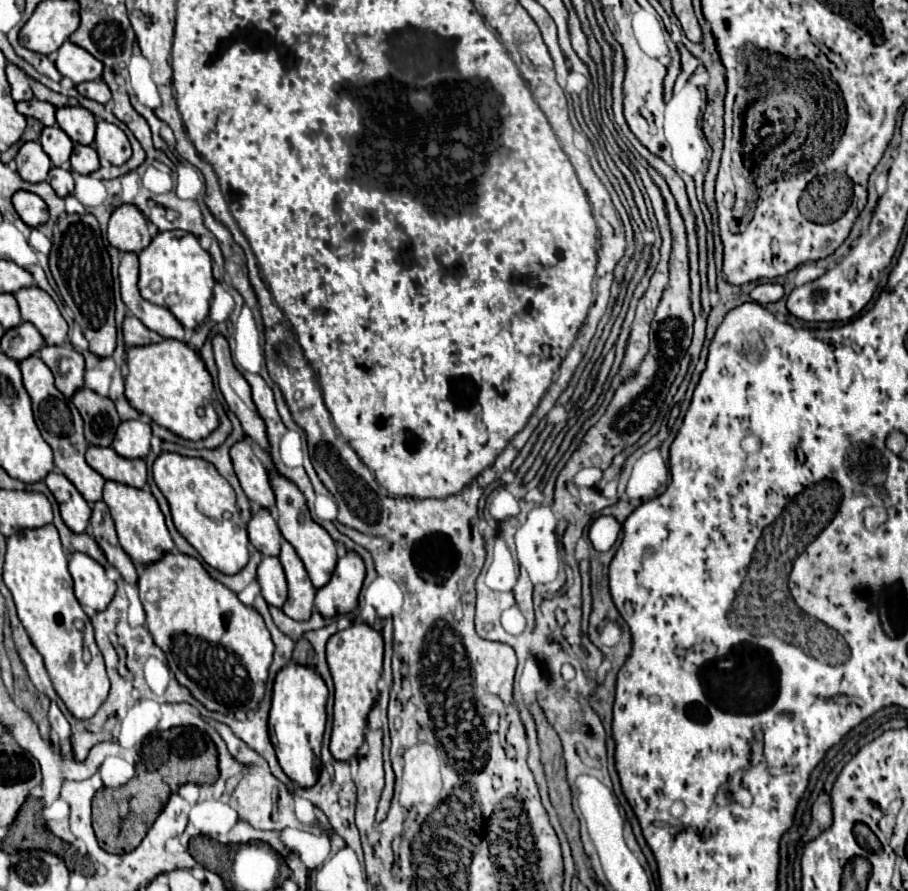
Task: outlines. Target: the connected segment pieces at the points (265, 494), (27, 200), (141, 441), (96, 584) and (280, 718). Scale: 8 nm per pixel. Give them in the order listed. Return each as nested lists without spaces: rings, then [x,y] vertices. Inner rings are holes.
[[[248,440],[236,442],[232,446],[232,464],[236,470],[236,476],[242,484],[242,490],[246,492],[248,500],[264,510],[274,508],[274,490],[268,480],[268,472],[260,464],[260,460],[254,456]]]
[[[16,192],[12,198],[12,204],[18,212],[18,216],[22,218],[24,224],[28,224],[30,228],[38,228],[42,224],[48,222],[48,208],[44,204],[42,198],[36,198],[36,194],[32,192]]]
[[[128,420],[118,426],[116,442],[112,444],[112,448],[122,458],[144,460],[150,452],[150,436],[152,436],[152,432],[150,432],[148,424],[144,424],[140,420]]]
[[[82,552],[70,554],[70,574],[74,578],[76,600],[90,612],[108,608],[116,594],[116,584],[108,580],[104,568]]]
[[[290,662],[280,674],[276,674],[270,710],[270,738],[284,774],[302,788],[314,786],[322,770],[320,746],[326,726],[326,700],[328,688],[316,670]]]

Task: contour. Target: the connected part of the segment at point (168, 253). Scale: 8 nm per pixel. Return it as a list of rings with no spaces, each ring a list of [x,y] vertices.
[[[184,230],[160,232],[148,248],[138,254],[140,280],[138,290],[144,300],[168,308],[186,330],[196,330],[208,316],[212,288],[216,284],[212,276],[210,254],[200,246],[198,238]]]

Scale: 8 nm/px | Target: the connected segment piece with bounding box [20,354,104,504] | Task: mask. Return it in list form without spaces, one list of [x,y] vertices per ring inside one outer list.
[[[38,354],[26,358],[20,364],[20,370],[22,370],[24,388],[26,388],[26,392],[32,400],[34,420],[36,420],[40,432],[42,432],[42,438],[54,450],[56,470],[62,472],[76,486],[76,490],[84,496],[84,500],[88,504],[96,504],[98,500],[102,500],[104,478],[100,478],[100,474],[96,474],[84,460],[88,444],[84,436],[84,422],[80,418],[80,412],[76,410],[76,406],[72,406],[72,402],[64,394],[60,394],[60,390],[56,390],[54,376],[52,376],[50,368],[40,360]]]

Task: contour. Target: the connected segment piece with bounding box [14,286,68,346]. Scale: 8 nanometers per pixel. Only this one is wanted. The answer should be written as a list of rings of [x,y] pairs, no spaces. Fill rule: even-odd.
[[[32,286],[28,290],[18,290],[14,296],[18,300],[22,320],[34,324],[48,346],[62,346],[66,342],[68,324],[62,318],[56,302],[44,290]]]

